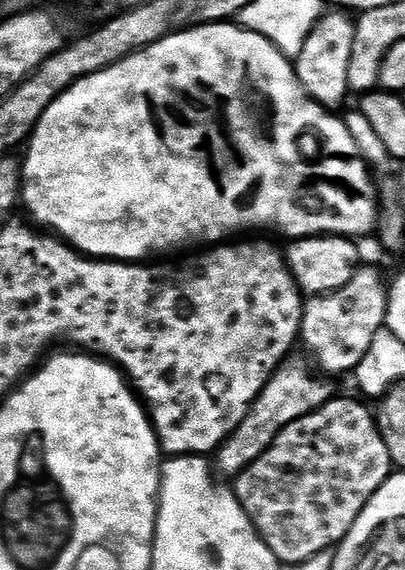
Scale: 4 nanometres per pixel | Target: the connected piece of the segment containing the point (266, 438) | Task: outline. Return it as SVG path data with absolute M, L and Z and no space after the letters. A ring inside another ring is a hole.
M289 356L282 362L276 374L268 380L266 387L258 395L258 399L254 399L250 411L246 411L246 419L238 423L234 432L216 450L215 468L219 472L221 469L229 479L235 478L243 469L250 467L250 463L254 463L254 459L263 455L269 445L274 443L276 436L290 423L310 415L316 409L323 407L327 401L332 400L334 390L326 382L319 381L319 379L324 380L319 376L312 377L313 370L309 362L303 356L300 356L301 358L296 356Z

